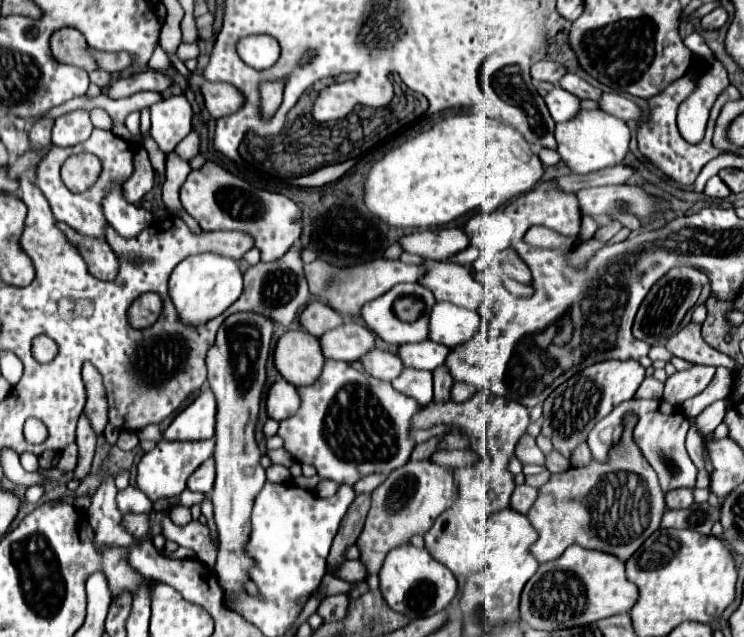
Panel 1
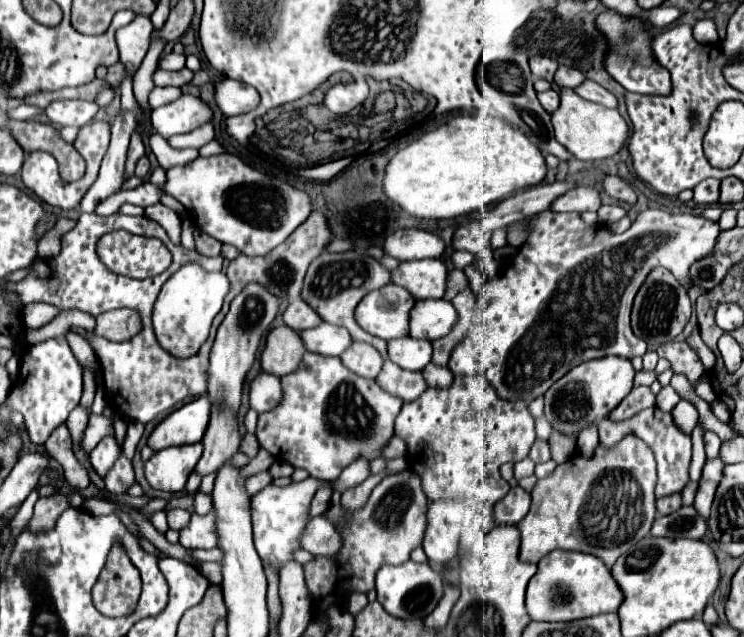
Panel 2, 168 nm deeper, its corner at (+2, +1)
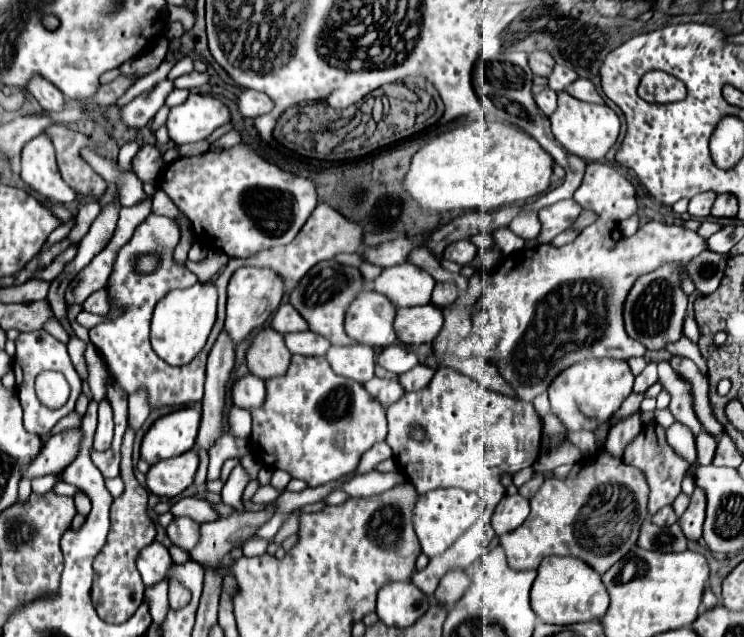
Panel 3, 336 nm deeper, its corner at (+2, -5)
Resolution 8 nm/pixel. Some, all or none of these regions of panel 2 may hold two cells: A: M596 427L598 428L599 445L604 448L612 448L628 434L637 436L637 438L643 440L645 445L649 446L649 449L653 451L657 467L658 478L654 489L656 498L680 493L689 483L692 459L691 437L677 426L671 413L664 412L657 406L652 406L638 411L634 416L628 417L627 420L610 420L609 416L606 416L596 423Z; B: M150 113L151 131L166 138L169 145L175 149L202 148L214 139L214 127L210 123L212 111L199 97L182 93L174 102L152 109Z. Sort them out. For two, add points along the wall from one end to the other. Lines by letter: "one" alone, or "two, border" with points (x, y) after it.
A: one
B: two, border (209, 123), (202, 123), (185, 133), (171, 135), (167, 139)

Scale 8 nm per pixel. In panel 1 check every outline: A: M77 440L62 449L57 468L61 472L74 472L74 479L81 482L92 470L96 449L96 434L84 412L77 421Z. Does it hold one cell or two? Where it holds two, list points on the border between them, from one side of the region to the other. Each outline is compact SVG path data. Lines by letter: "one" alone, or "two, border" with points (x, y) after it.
A: two, border (74, 441), (78, 449), (78, 461), (73, 469), (74, 471)

